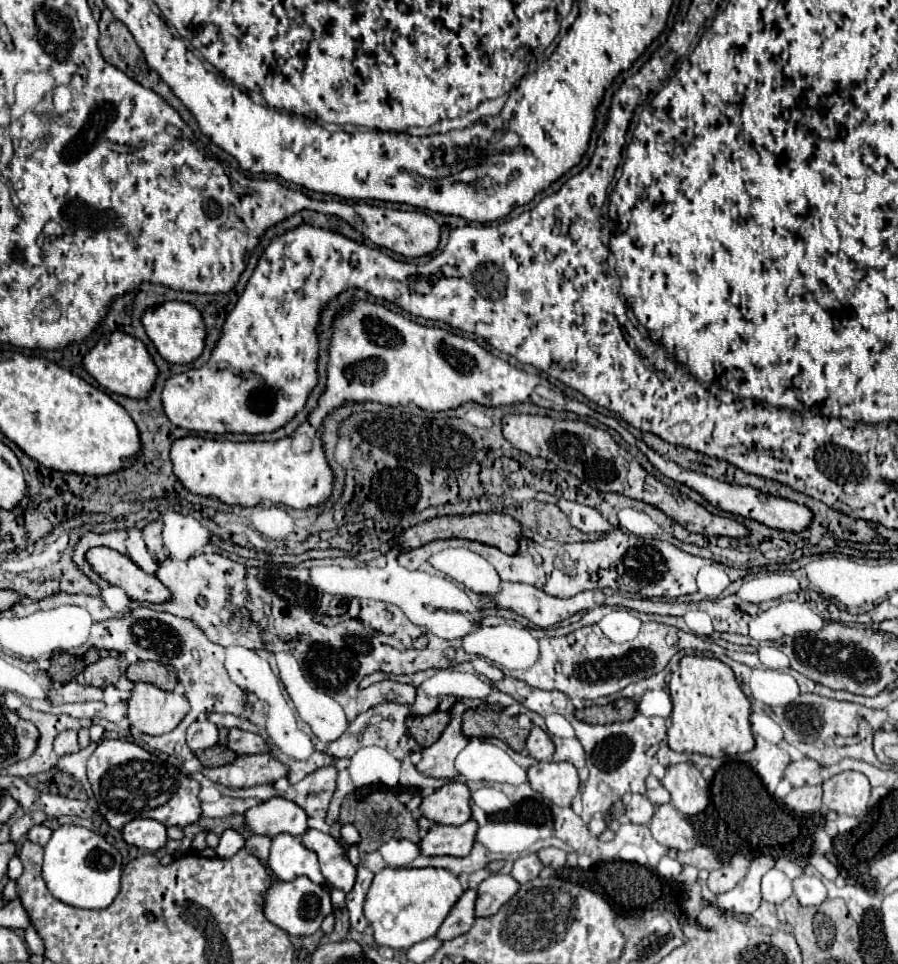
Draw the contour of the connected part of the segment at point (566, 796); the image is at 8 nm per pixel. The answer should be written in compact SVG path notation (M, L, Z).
M535 763L529 771L529 783L535 791L539 791L545 799L555 804L544 802L549 806L569 807L573 797L579 793L579 777L577 769L569 763Z

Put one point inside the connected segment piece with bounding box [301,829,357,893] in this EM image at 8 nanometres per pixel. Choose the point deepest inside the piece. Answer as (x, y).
(335, 866)

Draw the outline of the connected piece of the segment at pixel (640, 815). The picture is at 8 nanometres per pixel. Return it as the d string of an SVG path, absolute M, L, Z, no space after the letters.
M631 795L631 801L627 805L626 816L629 817L631 823L639 823L639 825L647 825L653 817L655 805L645 797L645 795Z

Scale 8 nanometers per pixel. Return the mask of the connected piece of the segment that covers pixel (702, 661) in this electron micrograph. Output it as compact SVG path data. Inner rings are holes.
M685 655L679 669L671 673L669 693L673 701L667 743L677 753L699 753L707 757L723 757L747 753L755 747L751 733L751 703L741 691L729 665L719 659Z

